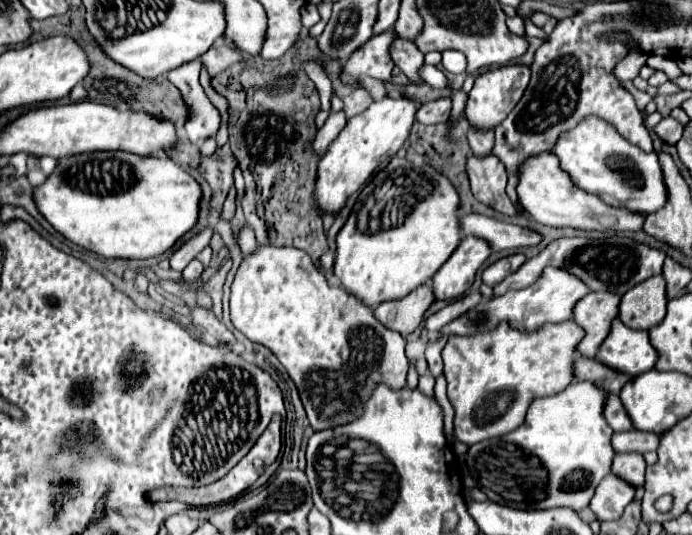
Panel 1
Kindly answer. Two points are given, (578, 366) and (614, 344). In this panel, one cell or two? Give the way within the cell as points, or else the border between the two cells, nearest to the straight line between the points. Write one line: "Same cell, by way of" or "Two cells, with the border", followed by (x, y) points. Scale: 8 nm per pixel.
Two cells, with the border (595, 358), (597, 361), (603, 363), (604, 366), (610, 367), (612, 370), (618, 371), (620, 374), (629, 375), (630, 378)

